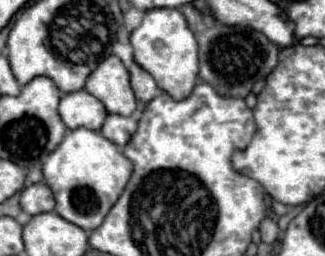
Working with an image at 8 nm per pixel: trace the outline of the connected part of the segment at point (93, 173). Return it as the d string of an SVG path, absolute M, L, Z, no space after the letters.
M74 129L50 153L42 167L42 173L46 185L54 193L56 213L70 223L86 231L92 231L98 225L102 225L106 213L122 195L132 173L132 161L124 157L118 145L106 141L106 137L102 137L100 131Z

